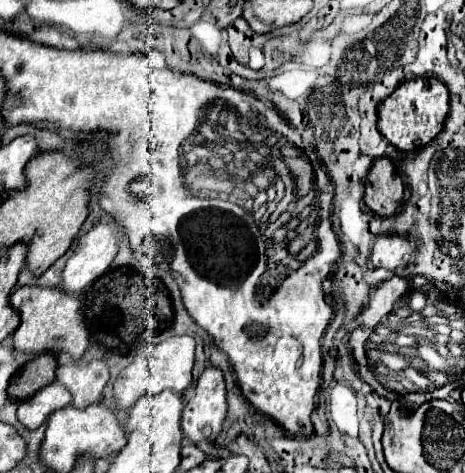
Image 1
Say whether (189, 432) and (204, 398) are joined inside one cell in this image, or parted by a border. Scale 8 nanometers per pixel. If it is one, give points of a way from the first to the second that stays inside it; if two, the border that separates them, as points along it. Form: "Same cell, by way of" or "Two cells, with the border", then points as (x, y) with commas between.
Same cell, by way of (202, 415)

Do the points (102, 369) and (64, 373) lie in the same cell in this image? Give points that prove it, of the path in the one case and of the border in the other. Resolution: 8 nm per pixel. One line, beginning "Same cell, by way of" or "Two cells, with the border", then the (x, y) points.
Same cell, by way of (83, 371)

